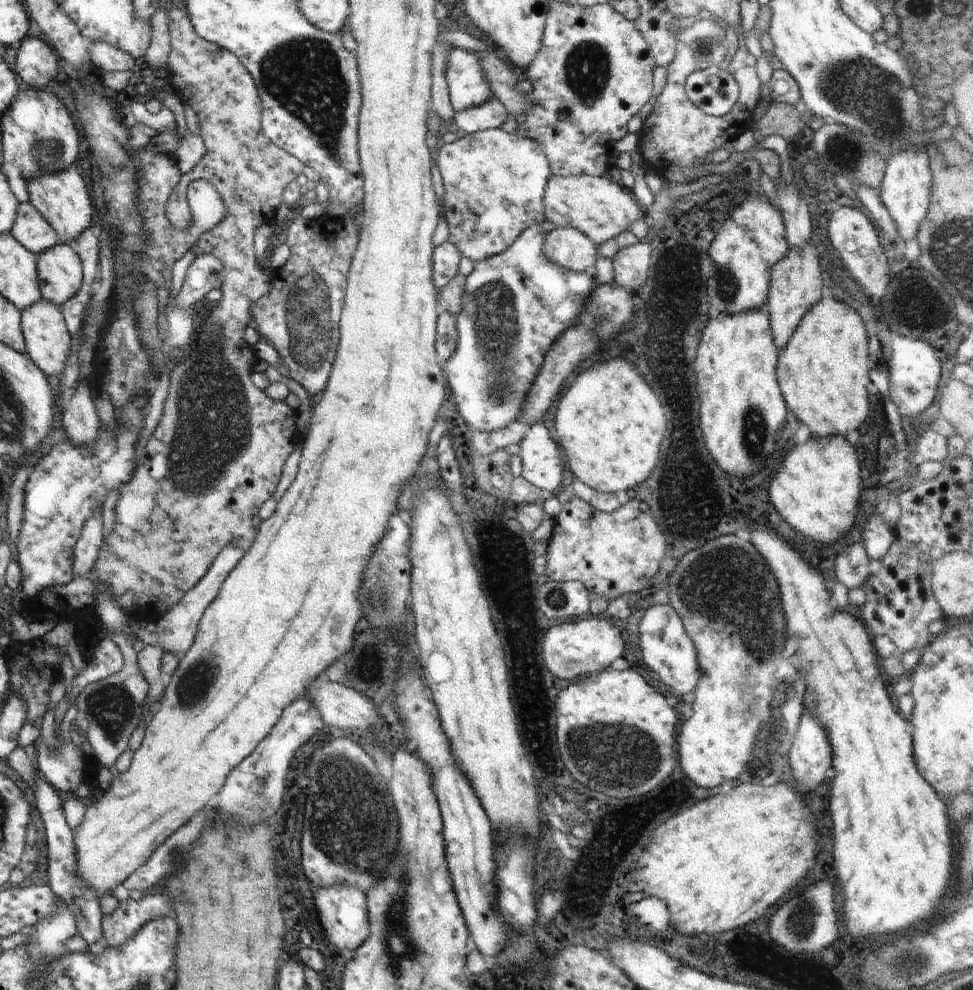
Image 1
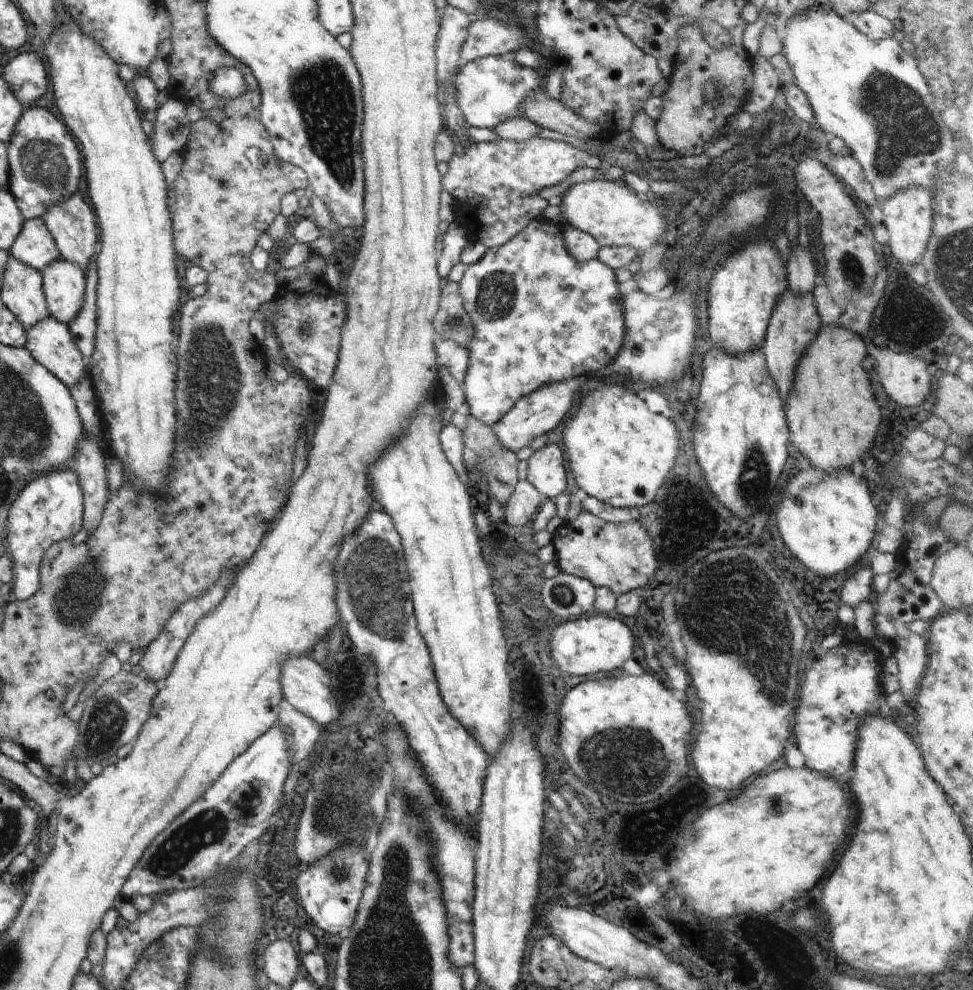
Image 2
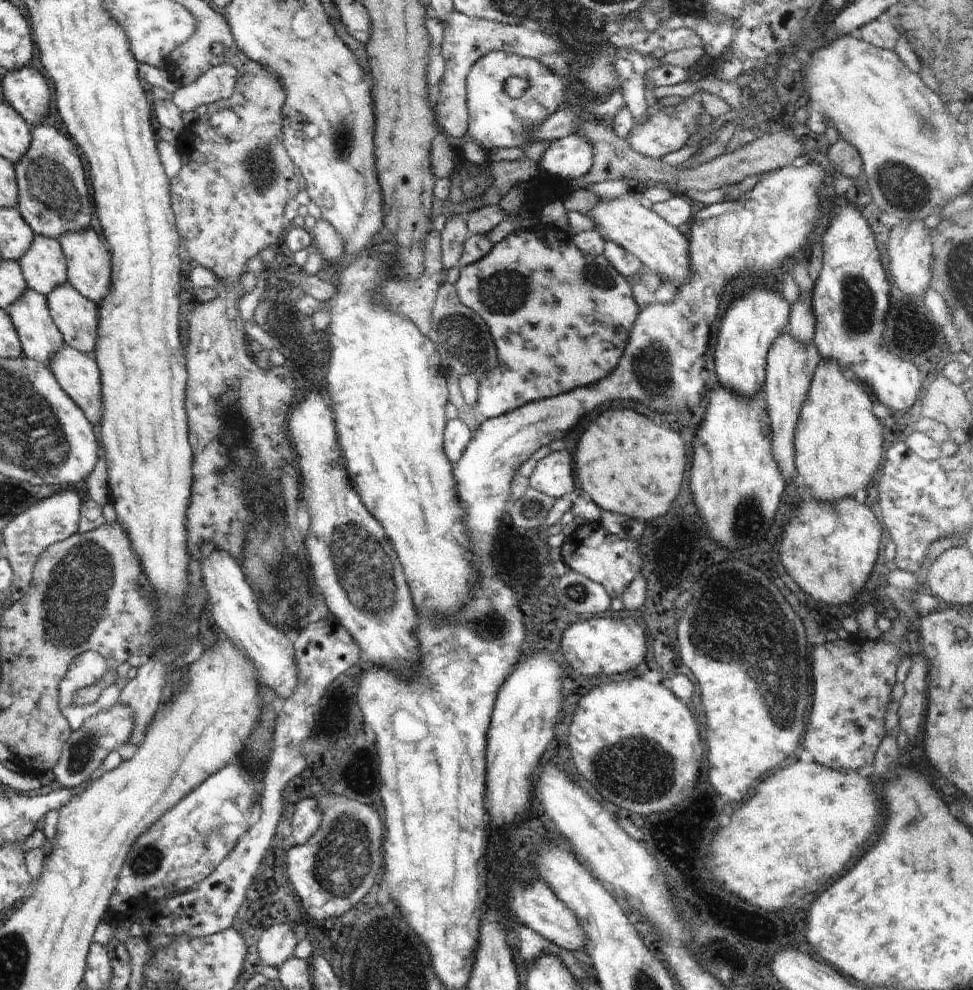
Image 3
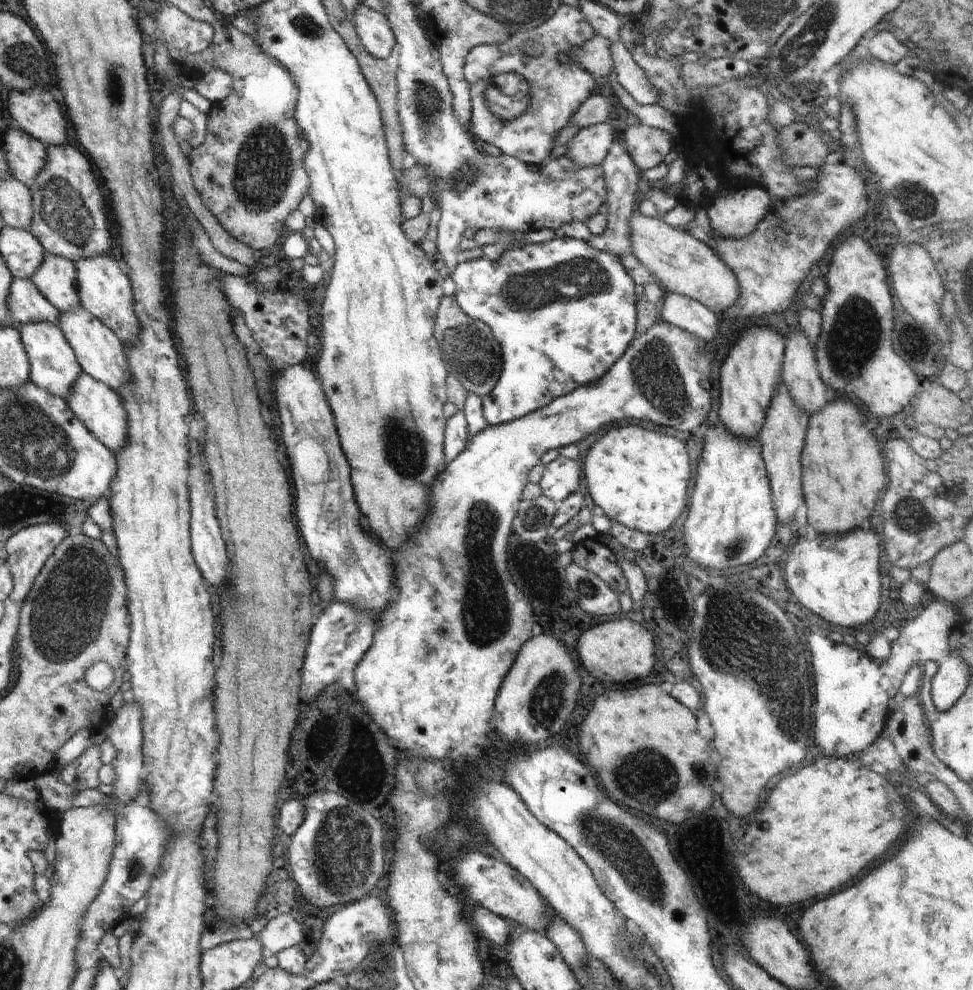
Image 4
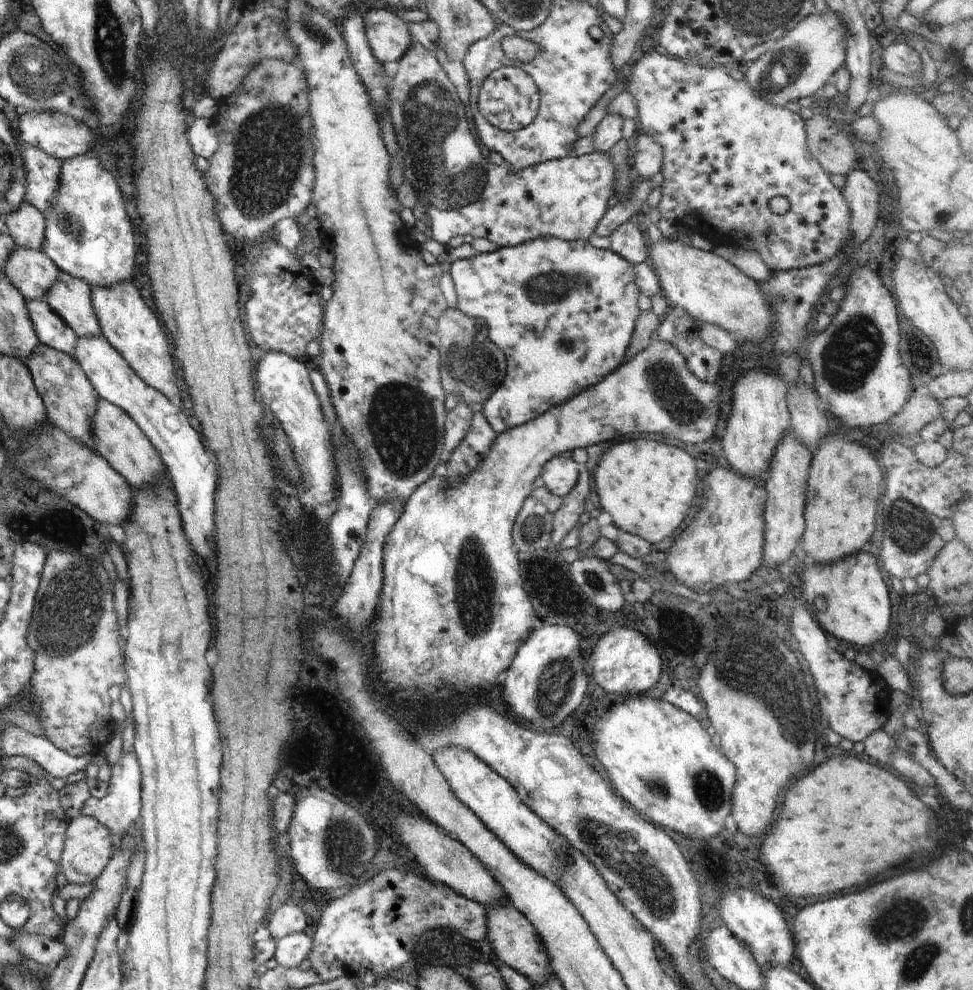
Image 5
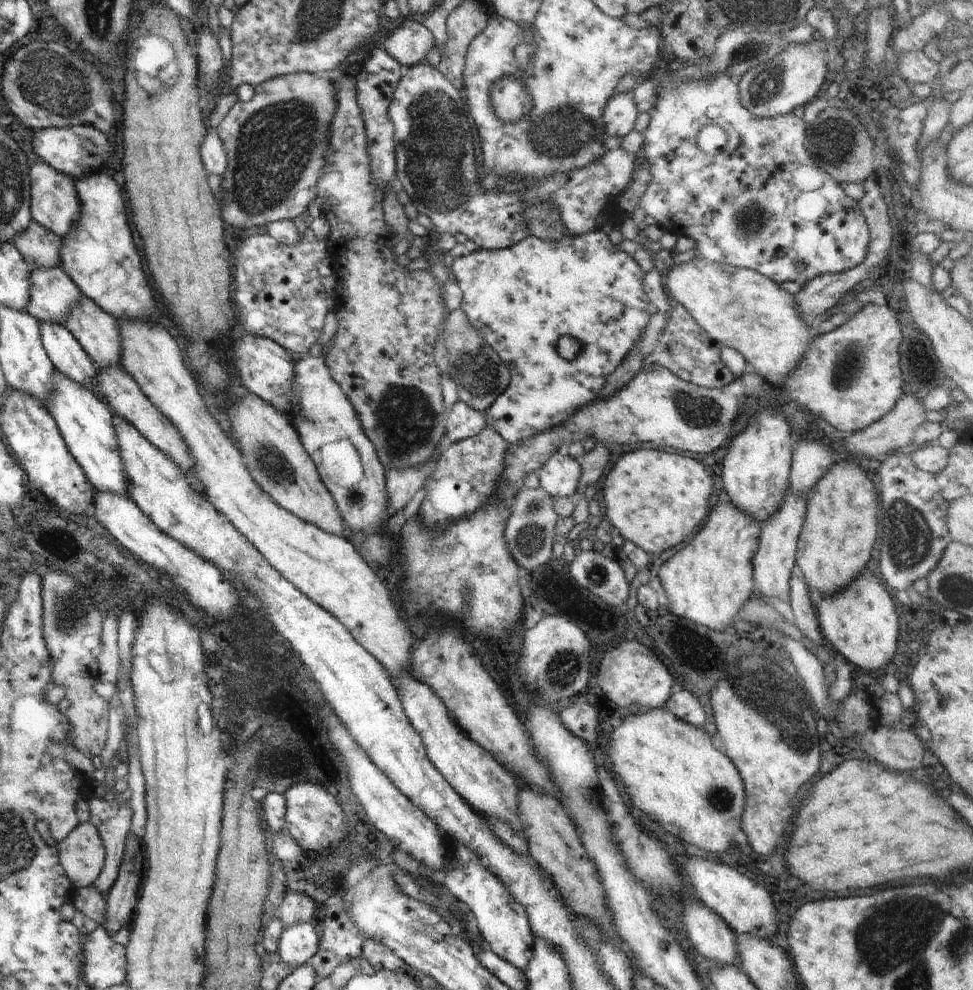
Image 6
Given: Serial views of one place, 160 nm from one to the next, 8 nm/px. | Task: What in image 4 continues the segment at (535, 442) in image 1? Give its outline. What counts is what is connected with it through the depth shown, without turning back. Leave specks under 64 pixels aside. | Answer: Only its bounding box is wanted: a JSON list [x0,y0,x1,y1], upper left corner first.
[538,455,580,503]

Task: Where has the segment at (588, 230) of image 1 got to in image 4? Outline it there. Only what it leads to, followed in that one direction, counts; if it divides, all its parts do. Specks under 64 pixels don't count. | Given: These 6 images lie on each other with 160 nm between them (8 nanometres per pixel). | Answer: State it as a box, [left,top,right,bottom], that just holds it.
[628,211,739,312]

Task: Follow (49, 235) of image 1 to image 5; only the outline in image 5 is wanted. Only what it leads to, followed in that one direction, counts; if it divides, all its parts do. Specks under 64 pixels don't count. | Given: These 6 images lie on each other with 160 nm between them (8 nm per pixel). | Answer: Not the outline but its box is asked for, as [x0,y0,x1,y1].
[45,270,104,338]

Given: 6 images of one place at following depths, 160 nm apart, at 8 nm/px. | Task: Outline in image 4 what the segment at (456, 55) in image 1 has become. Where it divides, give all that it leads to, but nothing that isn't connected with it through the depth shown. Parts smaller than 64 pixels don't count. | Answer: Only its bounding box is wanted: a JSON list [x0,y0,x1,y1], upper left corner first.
[463,4,596,165]

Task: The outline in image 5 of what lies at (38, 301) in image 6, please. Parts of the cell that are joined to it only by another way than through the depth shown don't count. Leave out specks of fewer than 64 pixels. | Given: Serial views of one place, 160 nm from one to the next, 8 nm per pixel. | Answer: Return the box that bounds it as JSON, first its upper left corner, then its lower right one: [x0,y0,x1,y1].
[6,246,59,300]

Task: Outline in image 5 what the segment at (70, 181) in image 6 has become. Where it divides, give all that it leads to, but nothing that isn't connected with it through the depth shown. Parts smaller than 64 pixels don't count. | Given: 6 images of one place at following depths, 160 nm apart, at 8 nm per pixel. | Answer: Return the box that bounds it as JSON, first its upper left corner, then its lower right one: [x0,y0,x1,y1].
[22,145,62,214]

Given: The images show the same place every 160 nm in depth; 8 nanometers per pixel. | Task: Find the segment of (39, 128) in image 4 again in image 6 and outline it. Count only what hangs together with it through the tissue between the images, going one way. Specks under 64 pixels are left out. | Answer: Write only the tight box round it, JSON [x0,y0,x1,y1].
[32,125,110,180]

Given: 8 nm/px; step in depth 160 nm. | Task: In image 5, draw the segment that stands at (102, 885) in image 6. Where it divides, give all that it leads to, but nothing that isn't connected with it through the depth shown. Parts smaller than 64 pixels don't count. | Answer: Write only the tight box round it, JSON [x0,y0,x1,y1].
[82,751,142,852]

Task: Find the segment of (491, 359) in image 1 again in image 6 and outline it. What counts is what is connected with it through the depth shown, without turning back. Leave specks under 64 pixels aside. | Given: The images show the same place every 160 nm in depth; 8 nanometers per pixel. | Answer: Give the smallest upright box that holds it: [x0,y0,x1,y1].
[449,228,651,445]

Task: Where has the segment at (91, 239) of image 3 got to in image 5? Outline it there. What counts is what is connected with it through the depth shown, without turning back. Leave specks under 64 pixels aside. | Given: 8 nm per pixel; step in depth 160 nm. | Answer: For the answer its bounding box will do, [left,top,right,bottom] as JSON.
[90,282,185,406]

